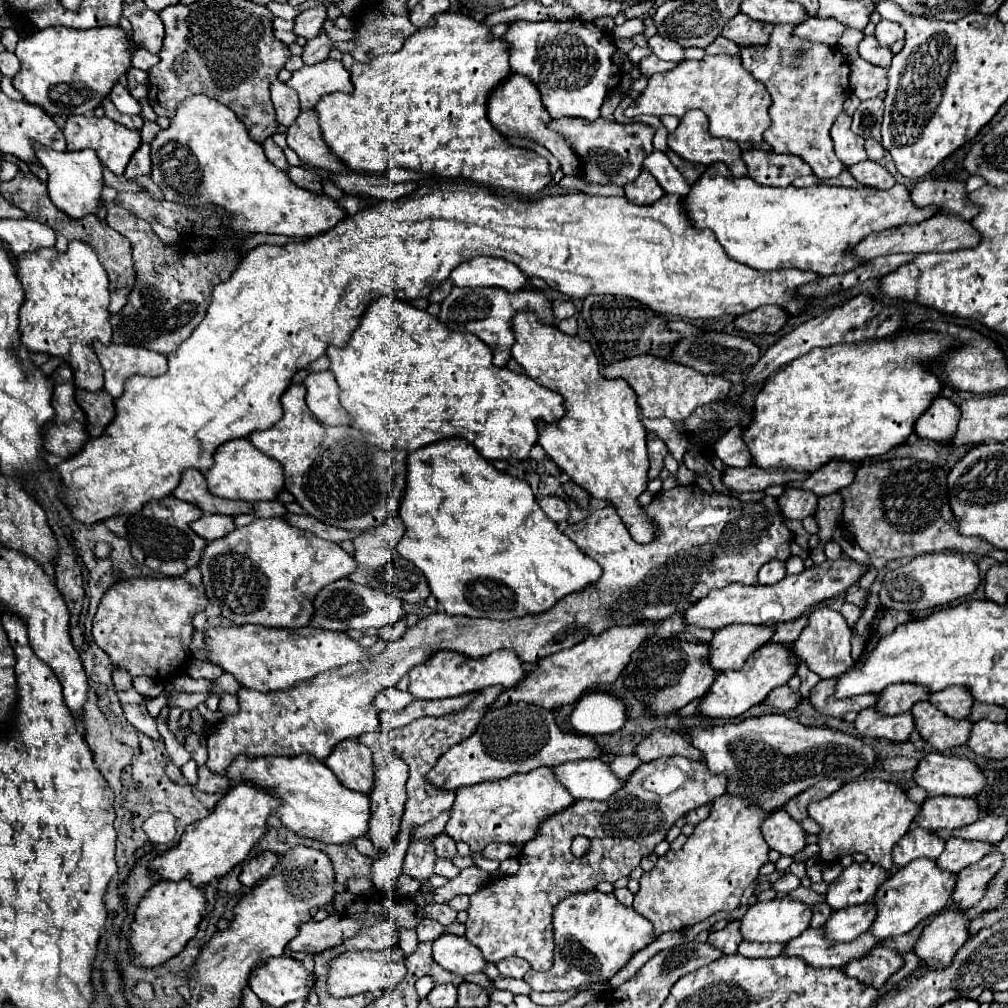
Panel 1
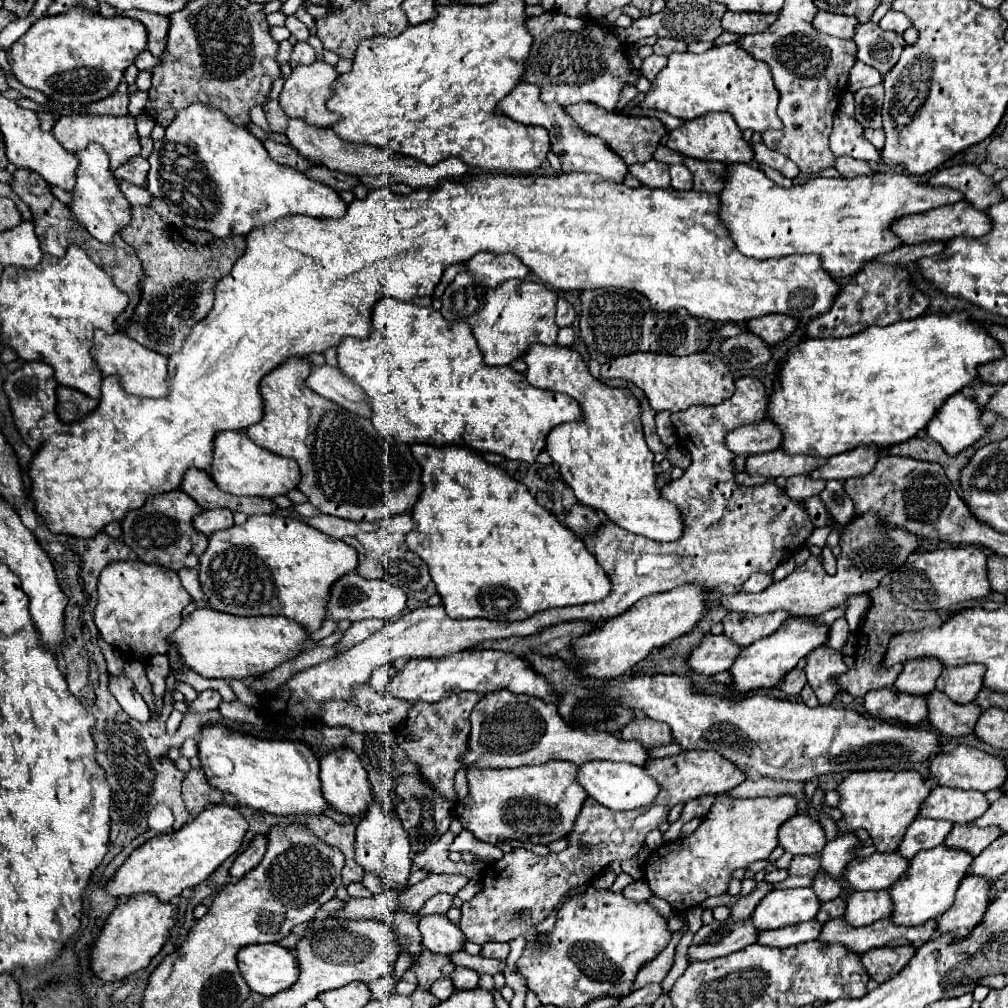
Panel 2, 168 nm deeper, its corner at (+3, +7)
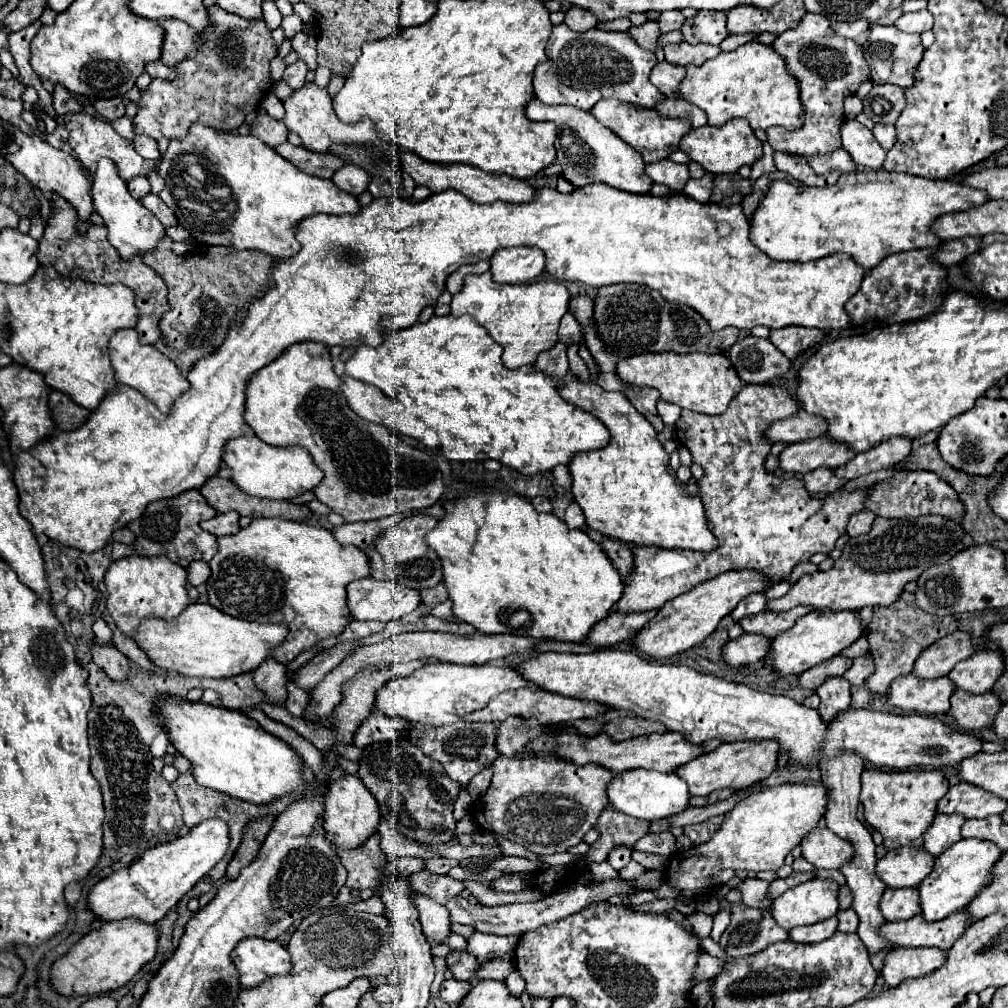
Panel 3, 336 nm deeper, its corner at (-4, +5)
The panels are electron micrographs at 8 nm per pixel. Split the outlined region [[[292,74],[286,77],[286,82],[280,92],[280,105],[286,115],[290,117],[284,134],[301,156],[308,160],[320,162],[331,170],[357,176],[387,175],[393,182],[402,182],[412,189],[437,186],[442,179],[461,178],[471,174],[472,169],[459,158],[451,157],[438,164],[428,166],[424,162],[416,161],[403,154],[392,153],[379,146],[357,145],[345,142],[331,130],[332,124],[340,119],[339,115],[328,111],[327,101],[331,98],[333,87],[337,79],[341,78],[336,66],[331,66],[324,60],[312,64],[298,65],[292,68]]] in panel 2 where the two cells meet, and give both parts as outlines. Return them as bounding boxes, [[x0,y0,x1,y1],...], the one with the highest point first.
[[280,60,341,128],[284,118,472,189]]

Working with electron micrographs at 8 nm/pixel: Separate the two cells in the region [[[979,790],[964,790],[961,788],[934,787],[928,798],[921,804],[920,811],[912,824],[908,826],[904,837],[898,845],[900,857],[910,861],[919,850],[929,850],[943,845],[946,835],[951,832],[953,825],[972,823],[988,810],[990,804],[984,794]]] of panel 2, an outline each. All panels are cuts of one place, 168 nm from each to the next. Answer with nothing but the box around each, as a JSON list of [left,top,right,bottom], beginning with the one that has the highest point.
[[917,787,990,825],[898,817,953,861]]

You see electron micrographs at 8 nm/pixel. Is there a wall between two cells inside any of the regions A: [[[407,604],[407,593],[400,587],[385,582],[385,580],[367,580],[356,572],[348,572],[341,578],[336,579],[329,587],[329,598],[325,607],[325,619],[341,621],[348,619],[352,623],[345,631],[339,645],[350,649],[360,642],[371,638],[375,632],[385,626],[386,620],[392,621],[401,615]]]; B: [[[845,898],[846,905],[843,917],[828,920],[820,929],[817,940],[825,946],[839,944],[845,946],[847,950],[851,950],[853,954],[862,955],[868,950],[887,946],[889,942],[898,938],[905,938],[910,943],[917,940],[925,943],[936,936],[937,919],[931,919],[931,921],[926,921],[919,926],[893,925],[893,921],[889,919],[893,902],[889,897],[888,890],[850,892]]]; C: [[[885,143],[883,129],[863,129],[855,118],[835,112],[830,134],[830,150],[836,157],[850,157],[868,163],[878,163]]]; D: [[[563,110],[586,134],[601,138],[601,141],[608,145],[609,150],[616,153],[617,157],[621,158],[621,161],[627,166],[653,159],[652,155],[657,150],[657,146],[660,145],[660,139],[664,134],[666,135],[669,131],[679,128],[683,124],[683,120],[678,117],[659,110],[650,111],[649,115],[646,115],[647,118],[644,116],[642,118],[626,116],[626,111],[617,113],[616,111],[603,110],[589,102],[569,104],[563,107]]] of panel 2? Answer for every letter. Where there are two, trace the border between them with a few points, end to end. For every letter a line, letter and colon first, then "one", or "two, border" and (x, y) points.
A: two, border (385, 621), (381, 618), (367, 618), (359, 619), (352, 623)
B: two, border (843, 917), (846, 922), (855, 926), (871, 924), (884, 917), (888, 918)
C: two, border (863, 129), (862, 134), (880, 151)
D: two, border (648, 115), (655, 117), (668, 131)

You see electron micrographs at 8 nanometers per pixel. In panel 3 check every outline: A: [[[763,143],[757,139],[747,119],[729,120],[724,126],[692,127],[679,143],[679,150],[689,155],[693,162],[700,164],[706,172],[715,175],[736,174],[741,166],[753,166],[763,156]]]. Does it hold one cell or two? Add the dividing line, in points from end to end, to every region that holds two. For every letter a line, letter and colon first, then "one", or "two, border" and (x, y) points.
A: one

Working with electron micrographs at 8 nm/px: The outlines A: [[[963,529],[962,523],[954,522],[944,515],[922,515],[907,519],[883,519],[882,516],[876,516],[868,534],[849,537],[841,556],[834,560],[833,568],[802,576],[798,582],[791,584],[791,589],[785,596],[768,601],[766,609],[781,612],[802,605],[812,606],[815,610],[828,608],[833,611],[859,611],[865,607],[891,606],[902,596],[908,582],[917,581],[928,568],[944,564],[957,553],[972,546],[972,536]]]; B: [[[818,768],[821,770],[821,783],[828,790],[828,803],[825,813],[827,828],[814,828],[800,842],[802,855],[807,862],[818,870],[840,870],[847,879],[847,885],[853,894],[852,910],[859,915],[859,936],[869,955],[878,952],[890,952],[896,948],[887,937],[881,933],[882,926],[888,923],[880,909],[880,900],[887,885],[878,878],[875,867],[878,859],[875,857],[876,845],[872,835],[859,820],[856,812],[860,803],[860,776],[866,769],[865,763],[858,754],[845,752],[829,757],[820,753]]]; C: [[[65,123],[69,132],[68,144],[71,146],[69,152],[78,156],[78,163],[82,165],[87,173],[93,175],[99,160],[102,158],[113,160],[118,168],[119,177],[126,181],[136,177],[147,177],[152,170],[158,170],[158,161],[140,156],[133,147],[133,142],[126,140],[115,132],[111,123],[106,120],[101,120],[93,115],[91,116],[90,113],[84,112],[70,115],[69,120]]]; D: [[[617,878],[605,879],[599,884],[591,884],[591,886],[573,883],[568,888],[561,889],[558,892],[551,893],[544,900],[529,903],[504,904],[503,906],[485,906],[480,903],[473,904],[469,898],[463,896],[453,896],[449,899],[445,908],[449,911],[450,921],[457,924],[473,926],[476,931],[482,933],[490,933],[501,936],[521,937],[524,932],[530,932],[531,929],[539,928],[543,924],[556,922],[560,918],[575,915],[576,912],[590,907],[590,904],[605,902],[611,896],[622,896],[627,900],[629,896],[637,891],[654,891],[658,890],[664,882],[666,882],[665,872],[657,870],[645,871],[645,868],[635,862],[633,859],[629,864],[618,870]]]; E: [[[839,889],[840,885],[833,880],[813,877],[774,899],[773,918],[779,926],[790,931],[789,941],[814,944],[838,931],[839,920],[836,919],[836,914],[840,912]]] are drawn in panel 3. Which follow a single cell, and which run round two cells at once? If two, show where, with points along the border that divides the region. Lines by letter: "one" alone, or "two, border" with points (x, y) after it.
A: one
B: two, border (827, 828), (848, 839), (854, 850), (853, 858), (840, 869)
C: one
D: two, border (645, 871), (634, 879), (624, 879), (619, 876)
E: two, border (835, 916), (832, 915), (815, 923), (799, 925), (790, 931)

